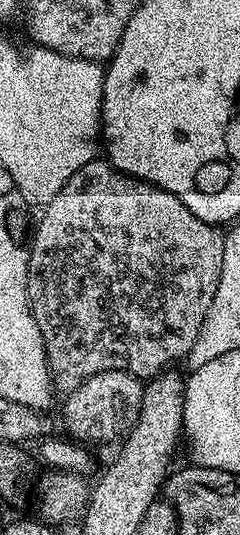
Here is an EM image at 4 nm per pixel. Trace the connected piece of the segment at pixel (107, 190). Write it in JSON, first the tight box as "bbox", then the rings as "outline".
{"bbox":[27,157,224,393],"outline":[[[97,157],[82,165],[82,169],[78,169],[78,173],[74,173],[74,177],[70,177],[62,189],[58,189],[58,197],[47,203],[39,215],[36,232],[32,235],[32,247],[27,248],[28,304],[42,333],[48,369],[52,372],[52,386],[57,392],[67,393],[78,389],[87,376],[103,371],[128,371],[137,379],[147,381],[176,365],[179,359],[180,362],[187,360],[190,349],[194,349],[194,341],[198,341],[198,329],[202,329],[206,309],[210,309],[210,301],[214,301],[214,289],[218,289],[218,277],[222,273],[224,231],[217,224],[194,217],[194,213],[182,205],[180,196],[163,191],[152,183],[144,183],[132,175],[123,175],[104,157]]]}

